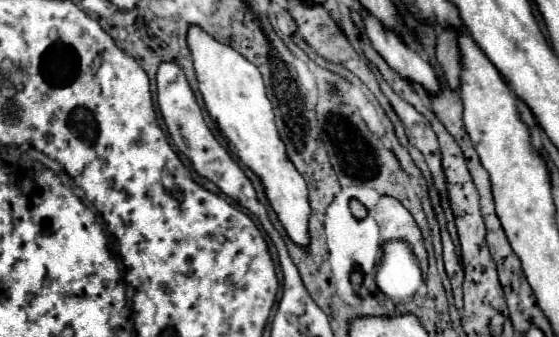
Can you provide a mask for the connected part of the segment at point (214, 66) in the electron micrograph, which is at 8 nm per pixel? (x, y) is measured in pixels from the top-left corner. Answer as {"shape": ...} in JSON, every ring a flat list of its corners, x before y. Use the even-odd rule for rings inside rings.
{"shape":[[197,26,189,30,189,50,195,62,199,90,203,94,211,118,219,124,221,132,229,140,229,146,239,156,239,160,247,168,251,168,263,182,267,200,275,210,279,222,283,224,287,236,297,246,309,246,309,230,307,230,307,220,311,216,311,206,307,196,309,190,303,176,289,160,285,142,277,132,273,106,265,94,261,72,231,46,213,40]]}

